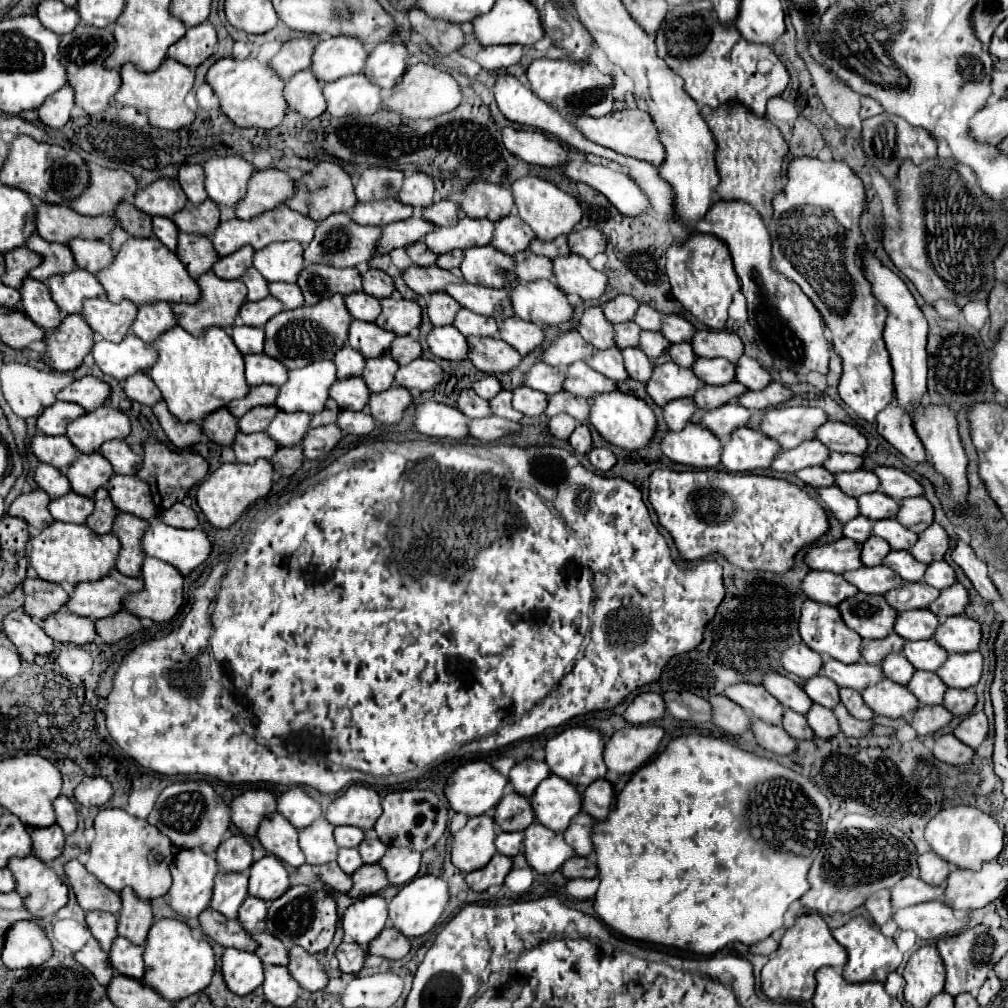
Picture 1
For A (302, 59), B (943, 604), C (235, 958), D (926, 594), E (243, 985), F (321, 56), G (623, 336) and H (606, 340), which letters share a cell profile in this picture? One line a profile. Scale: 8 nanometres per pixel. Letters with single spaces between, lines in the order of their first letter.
A
B
C E
D
F
G
H

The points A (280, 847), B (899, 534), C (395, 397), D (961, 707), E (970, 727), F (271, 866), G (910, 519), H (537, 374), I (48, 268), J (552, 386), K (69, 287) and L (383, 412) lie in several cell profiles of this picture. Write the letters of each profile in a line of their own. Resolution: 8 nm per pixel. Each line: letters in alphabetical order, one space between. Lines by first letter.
A
B
C L
D
E
F
G
H J
I
K

